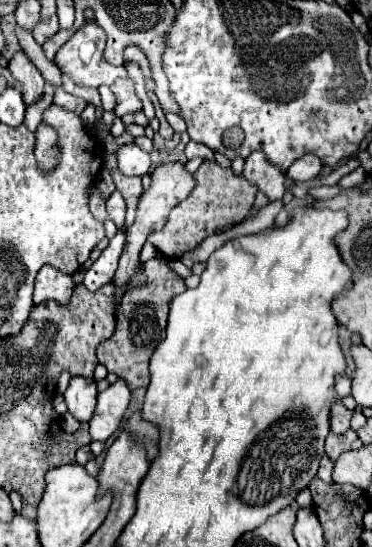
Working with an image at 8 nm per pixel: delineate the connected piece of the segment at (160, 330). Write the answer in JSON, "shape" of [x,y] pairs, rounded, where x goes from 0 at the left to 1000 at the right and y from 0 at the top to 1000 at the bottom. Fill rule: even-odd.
{"shape":[[[411,472],[390,479],[390,527],[358,527],[331,537],[320,567],[315,567],[315,600],[309,611],[272,625],[261,636],[266,662],[293,676],[309,680],[320,691],[341,695],[341,706],[352,713],[401,706],[401,654],[417,644],[422,629],[444,618],[444,596],[449,596],[449,570],[454,552],[470,537],[497,534],[497,516],[487,505],[476,505],[438,472]]]}

